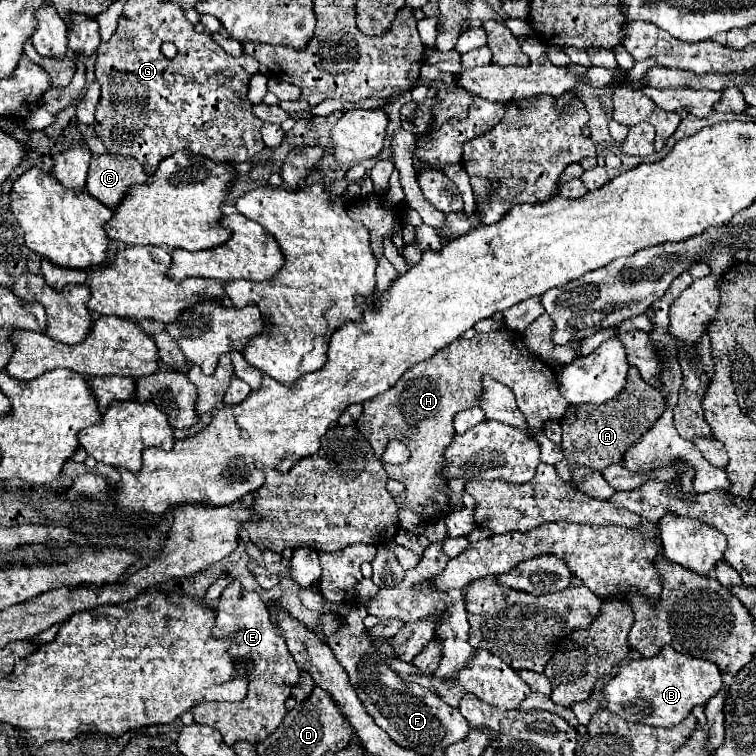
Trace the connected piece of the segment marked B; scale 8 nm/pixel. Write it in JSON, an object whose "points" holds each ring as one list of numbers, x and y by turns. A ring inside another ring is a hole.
{"points":[[665,646,665,650,653,658,639,658,621,666,619,674,603,688,603,696,607,700,607,708,627,722,675,726,687,718,695,706,705,706,721,686,721,670,713,662,685,656,675,652,671,646]]}

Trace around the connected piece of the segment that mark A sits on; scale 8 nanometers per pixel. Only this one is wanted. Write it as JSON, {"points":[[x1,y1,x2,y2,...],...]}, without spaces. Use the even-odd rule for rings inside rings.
{"points":[[631,368,629,390,625,390,625,394,619,394,617,398,601,406,569,406,567,408,561,420,561,428,563,428,561,448,565,454,565,462,561,462,561,466,555,466,557,474,567,482,571,482,569,462,581,462,593,468,597,468,599,464,607,464,607,466,619,464,625,450,633,446,633,442,637,442,641,434,645,434,645,430,653,426,653,422,663,414,663,410,665,410,663,394,651,388,647,382,643,382,637,368]]}

